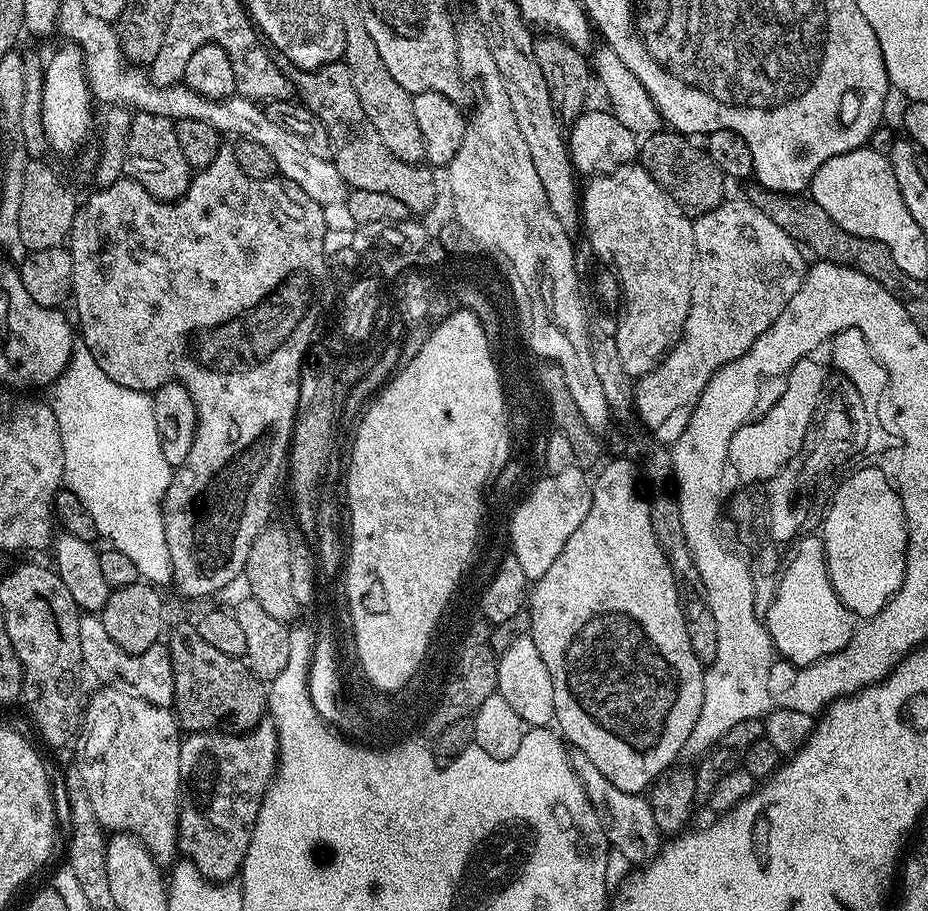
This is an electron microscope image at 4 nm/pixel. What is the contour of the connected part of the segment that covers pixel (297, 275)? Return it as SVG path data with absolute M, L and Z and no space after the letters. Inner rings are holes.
M221 150L221 152L219 152L219 154L218 154L218 155L217 155L217 156L216 156L216 157L215 157L215 158L214 158L214 162L210 162L210 166L206 166L206 167L205 167L205 168L201 168L201 169L199 169L199 171L197 171L197 172L196 172L196 173L195 173L195 175L193 175L193 178L192 178L192 182L191 182L191 184L189 184L189 186L188 186L188 188L187 188L187 190L185 190L185 192L184 192L184 195L182 195L182 196L180 196L180 197L178 197L178 199L176 199L176 200L174 200L174 201L170 201L170 200L160 200L160 199L158 199L158 198L157 198L157 197L156 197L156 196L152 196L152 195L151 195L151 194L150 194L150 190L146 190L146 186L142 186L142 185L141 185L141 184L140 184L140 183L138 183L138 182L137 182L137 180L133 180L133 179L131 179L131 178L122 178L122 179L121 179L121 180L119 180L119 181L118 181L118 182L114 182L114 186L110 186L110 187L109 187L109 188L96 188L96 189L95 189L95 191L93 191L93 193L94 193L94 194L93 194L93 196L92 196L92 197L90 197L90 198L89 198L89 200L88 200L88 201L86 201L86 202L85 202L85 204L84 204L84 201L83 201L83 203L81 203L81 204L80 204L80 205L79 205L79 207L77 207L77 210L76 210L76 213L75 213L75 214L74 214L74 222L73 222L73 223L72 223L72 229L71 229L71 230L70 230L70 234L69 234L69 235L68 235L68 239L67 239L67 241L66 241L66 247L67 247L67 250L68 250L68 252L69 252L69 253L70 253L70 254L71 254L71 255L72 255L72 265L73 265L73 266L74 266L74 274L73 274L73 275L72 275L72 294L71 294L71 297L70 297L70 300L71 300L71 303L73 303L73 302L74 302L74 303L76 303L76 316L75 316L75 315L74 315L74 320L75 320L75 323L76 323L76 324L77 324L77 325L78 325L78 336L79 336L79 339L80 339L80 336L81 336L81 338L82 338L82 339L84 339L84 340L81 340L81 341L82 341L82 344L83 344L83 347L86 347L86 348L88 348L88 349L89 349L89 350L90 350L90 354L94 354L94 362L98 362L98 366L102 366L102 370L103 370L103 371L104 371L104 372L105 372L105 373L106 373L106 375L108 375L108 376L109 376L109 377L110 377L110 378L114 378L114 382L118 382L118 386L126 386L126 387L127 387L127 388L129 388L129 389L130 389L130 390L138 390L138 391L139 391L139 392L146 392L146 393L149 393L149 394L151 394L151 393L153 393L153 392L155 392L155 391L156 391L156 389L157 389L157 388L161 388L161 386L163 386L163 385L164 385L164 384L171 384L171 383L173 383L173 382L175 382L175 383L178 383L178 384L181 384L181 386L182 386L182 387L184 387L184 388L185 388L185 390L186 390L186 391L187 391L187 392L189 392L189 394L191 394L191 396L192 396L192 399L193 399L193 400L195 400L195 402L196 402L196 437L195 437L195 438L194 438L194 442L193 442L193 443L192 443L192 445L191 445L191 446L190 446L190 454L186 454L186 462L182 462L182 466L181 466L181 467L180 467L180 468L177 468L177 469L175 469L175 471L173 471L173 473L172 473L172 480L171 480L171 481L170 481L170 482L169 482L169 484L168 484L168 489L166 489L166 491L164 491L164 503L163 503L163 505L162 505L162 511L163 511L163 514L164 514L164 533L165 533L165 534L166 534L166 546L167 546L167 547L168 547L168 549L169 549L169 550L170 550L170 562L171 562L171 563L172 563L172 584L173 584L173 585L174 585L174 588L177 588L177 590L178 590L178 591L180 591L180 592L181 592L181 594L182 594L182 595L184 595L184 596L213 596L213 597L215 597L215 596L216 596L216 595L217 595L217 594L218 594L218 593L219 593L219 592L220 592L220 591L221 591L221 590L223 590L223 588L224 588L224 587L225 587L225 586L226 586L226 582L234 582L234 578L238 578L238 577L239 577L239 576L240 576L240 575L242 575L242 573L243 573L243 571L244 571L244 567L245 567L245 566L246 566L246 558L248 558L248 557L249 557L249 551L250 551L250 546L252 546L252 545L253 545L253 543L254 543L254 540L255 540L255 539L256 539L256 538L258 538L258 536L259 536L259 534L260 534L260 532L261 532L261 531L263 531L263 529L264 529L264 528L266 528L266 527L267 527L267 526L269 526L269 524L270 524L270 521L271 521L271 520L272 520L272 519L273 519L273 518L271 518L271 516L272 516L272 495L274 495L274 494L275 494L275 492L276 492L276 483L278 483L278 482L279 482L279 480L280 480L280 483L281 483L281 480L282 480L282 473L283 473L283 472L284 472L284 471L285 471L285 468L286 468L286 461L287 461L287 459L288 459L288 449L289 449L289 447L290 447L290 445L291 445L291 442L292 442L292 428L293 428L293 426L295 426L295 424L296 424L296 411L297 411L297 410L298 410L298 402L299 402L299 401L300 401L300 374L301 374L301 371L302 371L302 365L303 365L303 363L304 363L304 361L305 361L305 359L306 359L306 357L307 357L307 355L308 355L308 353L309 353L309 351L310 351L310 339L309 339L309 340L308 340L308 336L312 336L312 335L313 335L313 336L312 336L312 337L315 337L315 336L316 336L316 335L317 335L317 333L316 333L316 334L315 334L315 332L316 332L316 311L318 311L318 310L319 310L319 308L320 308L320 292L319 292L319 290L318 290L318 289L316 289L316 287L318 287L318 286L319 286L319 284L320 284L320 279L322 279L322 278L323 278L323 276L324 276L324 271L326 271L326 270L327 270L327 269L328 269L328 270L329 270L329 268L330 268L330 260L329 260L329 257L328 257L328 256L327 256L327 255L326 255L326 250L325 250L325 254L324 254L324 236L325 236L325 237L326 237L326 229L325 229L325 226L324 226L324 209L323 209L323 207L322 207L322 205L321 205L321 204L319 204L319 203L318 203L318 202L314 202L314 198L310 198L310 194L306 194L306 190L302 190L302 186L298 186L298 185L297 185L297 184L295 184L295 183L294 183L294 182L290 182L290 181L289 181L289 180L285 180L285 179L283 179L283 178L273 178L273 179L271 179L271 180L259 180L259 179L258 179L258 178L250 178L250 174L246 174L246 170L242 170L242 166L238 166L238 158L237 158L237 157L236 157L236 153L235 153L235 151L232 151L232 150Z

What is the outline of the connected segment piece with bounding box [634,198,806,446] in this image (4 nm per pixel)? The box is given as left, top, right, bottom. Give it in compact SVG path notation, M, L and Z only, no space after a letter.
M747 198L725 199L714 210L695 217L692 229L698 271L692 282L690 310L684 332L664 361L650 374L639 377L634 384L635 415L640 415L641 422L652 431L656 439L653 441L660 446L676 443L682 430L686 430L694 414L694 406L698 406L698 398L702 398L702 390L706 390L710 378L714 378L722 366L746 354L750 346L770 328L778 314L786 310L786 302L798 294L806 275L805 253L801 245L790 234L786 234L786 230L782 230L774 218L758 210L758 206L754 206Z

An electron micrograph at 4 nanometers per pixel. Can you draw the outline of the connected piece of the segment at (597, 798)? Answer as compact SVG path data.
M573 751L570 759L572 769L578 774L586 790L586 798L590 798L602 822L609 845L615 851L617 848L632 863L632 866L643 866L657 856L662 847L662 833L657 822L654 822L654 813L649 801L643 795L618 790L618 786L614 786L614 782L610 782L610 778L606 778L606 774L602 774L602 770L598 770L598 766L594 766L590 758L586 758L586 754Z

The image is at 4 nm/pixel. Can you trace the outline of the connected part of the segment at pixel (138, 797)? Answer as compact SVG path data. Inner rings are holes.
M100 686L100 689L89 700L87 697L86 707L82 712L82 724L84 729L75 745L75 748L77 748L74 771L82 778L82 786L86 786L90 806L94 806L94 818L98 818L98 822L109 833L131 832L139 836L140 841L144 843L148 853L156 859L157 864L167 866L175 856L178 856L178 845L180 843L180 741L182 729L179 720L176 719L175 711L171 707L159 708L154 706L140 696L135 696L133 692L119 686Z

